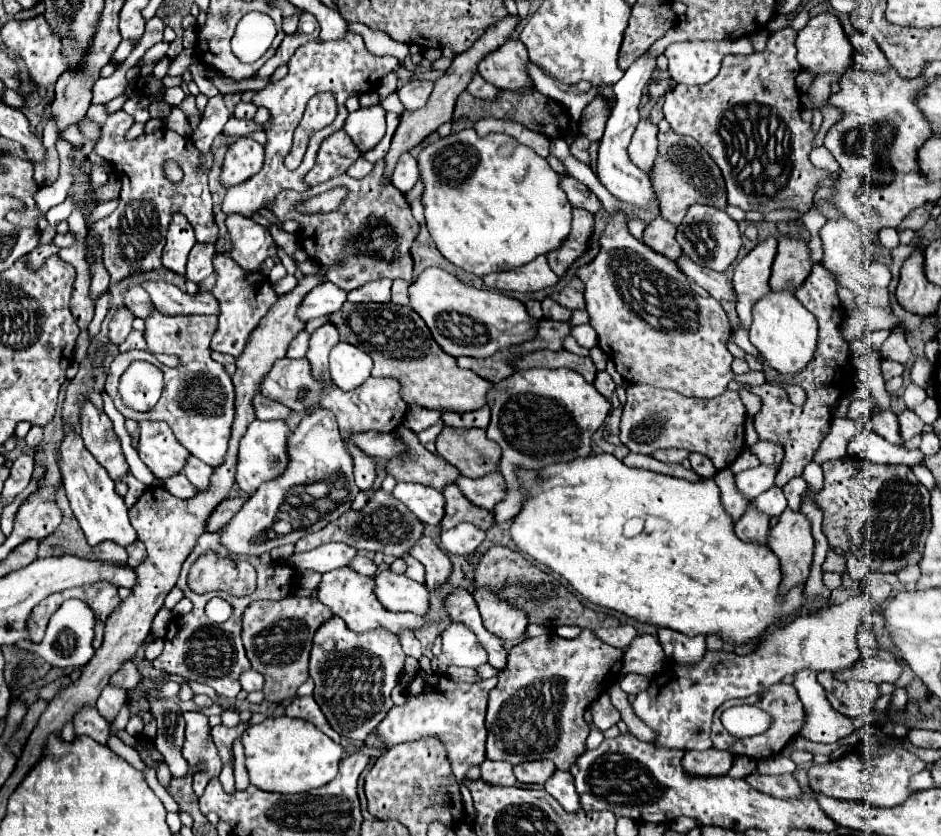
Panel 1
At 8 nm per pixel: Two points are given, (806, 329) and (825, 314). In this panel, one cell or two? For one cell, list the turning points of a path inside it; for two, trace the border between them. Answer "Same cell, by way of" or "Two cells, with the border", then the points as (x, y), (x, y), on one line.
Two cells, with the border (814, 315), (816, 321), (819, 323)

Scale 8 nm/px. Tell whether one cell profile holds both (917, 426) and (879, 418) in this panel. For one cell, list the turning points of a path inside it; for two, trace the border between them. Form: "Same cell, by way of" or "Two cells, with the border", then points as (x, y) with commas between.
Two cells, with the border (897, 414), (898, 425), (901, 430), (901, 436), (903, 442), (905, 442)

